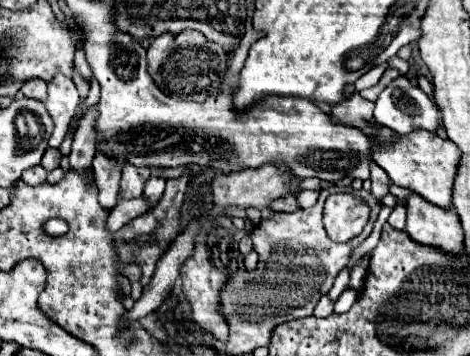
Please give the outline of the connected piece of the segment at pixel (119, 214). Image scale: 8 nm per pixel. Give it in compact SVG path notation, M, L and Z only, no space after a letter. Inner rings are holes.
M145 197L117 201L117 205L111 211L111 217L107 219L107 229L109 231L119 231L121 227L125 227L127 223L131 223L135 217L139 217L147 209L149 209L149 203L147 203Z

